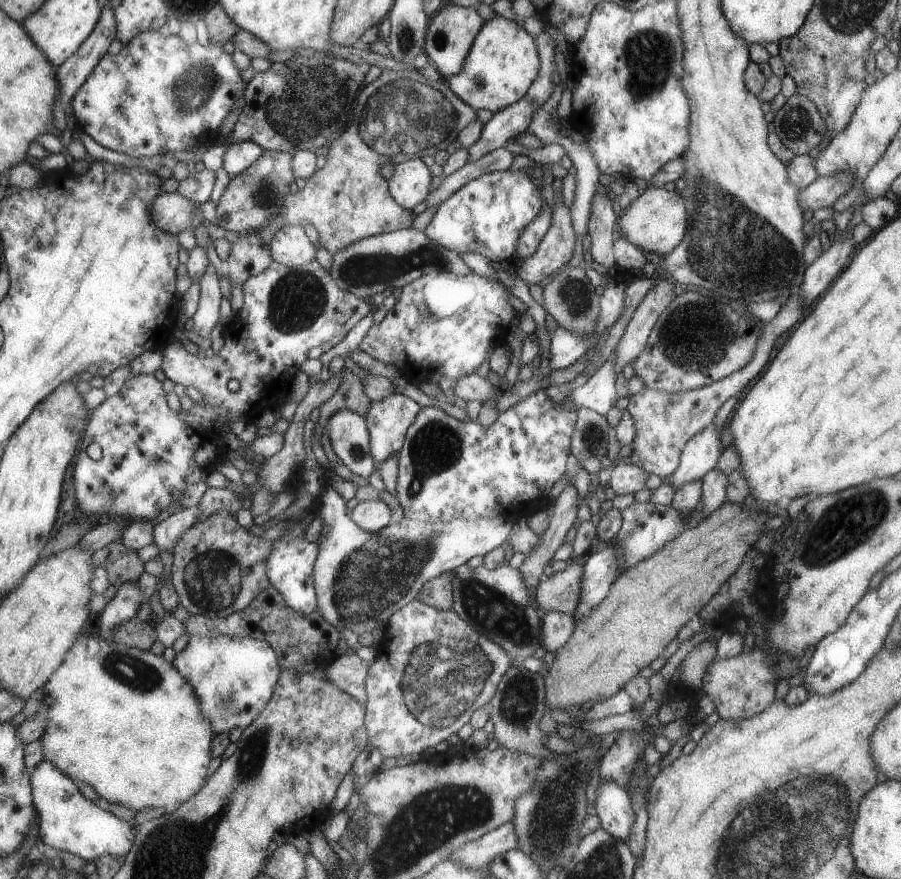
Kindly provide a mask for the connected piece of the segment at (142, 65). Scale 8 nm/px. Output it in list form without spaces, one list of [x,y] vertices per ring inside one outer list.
[[[173,29],[169,33],[148,30],[148,32],[140,32],[140,36],[136,36],[130,44],[125,44],[118,54],[108,53],[102,59],[88,82],[78,91],[72,107],[76,112],[77,124],[82,126],[85,132],[91,135],[99,144],[116,150],[116,152],[124,152],[128,156],[138,158],[140,156],[152,157],[154,154],[168,154],[168,152],[192,151],[196,150],[200,145],[208,146],[208,142],[212,142],[212,134],[218,132],[222,120],[234,110],[236,100],[240,100],[240,96],[245,94],[246,85],[242,80],[242,76],[240,76],[240,71],[236,68],[232,55],[228,54],[223,46],[212,44],[210,41],[204,46],[199,44],[198,41],[194,42],[194,44],[186,44]]]

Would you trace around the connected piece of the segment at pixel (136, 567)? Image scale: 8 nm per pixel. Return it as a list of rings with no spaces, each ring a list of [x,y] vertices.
[[[122,538],[112,542],[108,550],[103,566],[109,573],[110,584],[118,588],[124,582],[138,581],[144,572],[144,563],[138,558],[138,553],[129,549]]]

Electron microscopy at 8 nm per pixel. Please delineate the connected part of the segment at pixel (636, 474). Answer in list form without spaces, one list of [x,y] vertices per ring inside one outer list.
[[[627,461],[615,464],[612,476],[610,476],[608,490],[612,496],[622,496],[622,494],[630,494],[630,492],[634,494],[646,486],[646,481],[650,475],[642,467]]]

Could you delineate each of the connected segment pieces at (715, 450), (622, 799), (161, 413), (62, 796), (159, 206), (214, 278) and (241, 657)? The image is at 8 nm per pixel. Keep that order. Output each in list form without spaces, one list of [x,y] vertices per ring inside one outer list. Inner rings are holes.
[[[710,422],[700,434],[688,440],[680,455],[680,464],[672,473],[671,484],[676,491],[686,482],[701,480],[708,470],[715,468],[725,449],[721,442],[721,431],[715,427],[714,422]]]
[[[602,779],[600,781],[600,796],[594,805],[594,813],[600,819],[601,827],[604,830],[610,832],[614,838],[620,838],[620,840],[628,842],[630,830],[634,826],[634,810],[632,810],[632,800],[630,800],[627,789],[622,788],[616,782],[606,782]]]
[[[316,259],[296,268],[272,262],[260,274],[246,279],[243,291],[243,306],[225,326],[227,338],[214,357],[200,358],[188,353],[179,340],[161,350],[161,369],[166,378],[174,384],[193,386],[203,395],[204,402],[194,402],[190,410],[172,410],[166,403],[163,382],[154,375],[140,374],[128,378],[118,393],[108,397],[106,402],[92,411],[88,428],[83,432],[83,443],[74,474],[80,508],[90,512],[90,516],[92,512],[98,512],[99,517],[107,516],[107,519],[116,517],[125,521],[154,522],[162,511],[183,498],[188,487],[204,482],[204,478],[216,469],[218,460],[226,456],[229,450],[224,443],[224,434],[232,432],[232,421],[246,420],[254,424],[261,412],[282,406],[289,399],[290,383],[300,370],[300,364],[306,358],[320,358],[324,352],[342,342],[357,322],[372,310],[377,310],[372,299],[362,300],[352,292],[341,289]],[[96,443],[103,449],[100,460],[94,460],[88,454],[88,448]]]
[[[44,761],[33,772],[35,799],[41,813],[41,839],[55,851],[66,850],[88,862],[103,863],[104,856],[124,858],[134,845],[135,824],[118,818],[111,811],[100,808],[94,800],[86,798],[77,780],[54,762]]]
[[[180,192],[160,194],[151,204],[156,226],[164,232],[178,235],[182,230],[190,229],[196,212],[202,212],[207,220],[216,225],[216,203],[211,199],[203,203],[186,200]]]
[[[208,262],[199,284],[200,299],[196,313],[192,317],[194,325],[190,333],[208,337],[220,318],[220,302],[223,297],[216,268],[212,262]]]
[[[191,636],[188,645],[175,654],[172,663],[186,678],[188,684],[195,688],[196,696],[199,696],[203,703],[203,711],[207,713],[208,720],[211,720],[214,736],[230,733],[234,728],[250,727],[271,702],[282,672],[278,656],[271,644],[260,639],[238,636]]]

